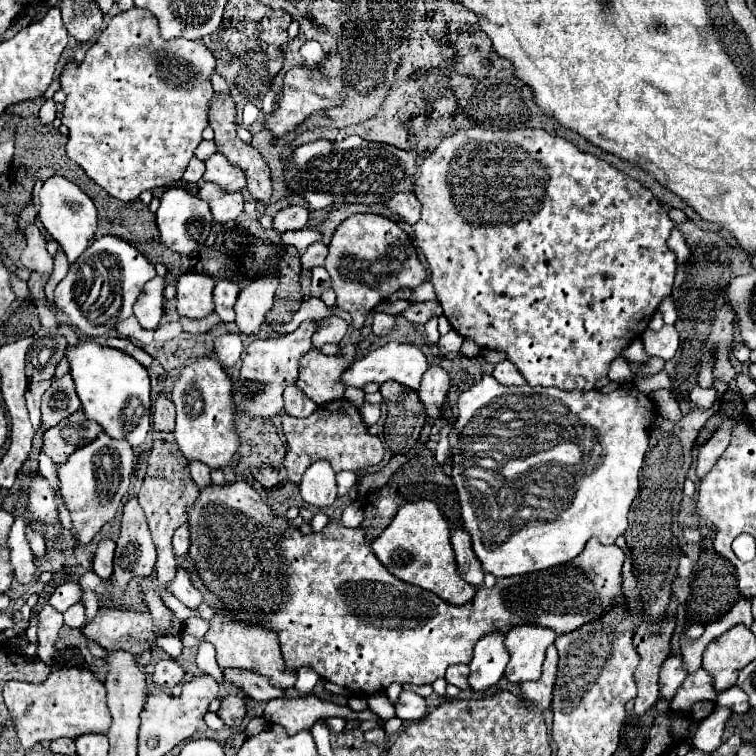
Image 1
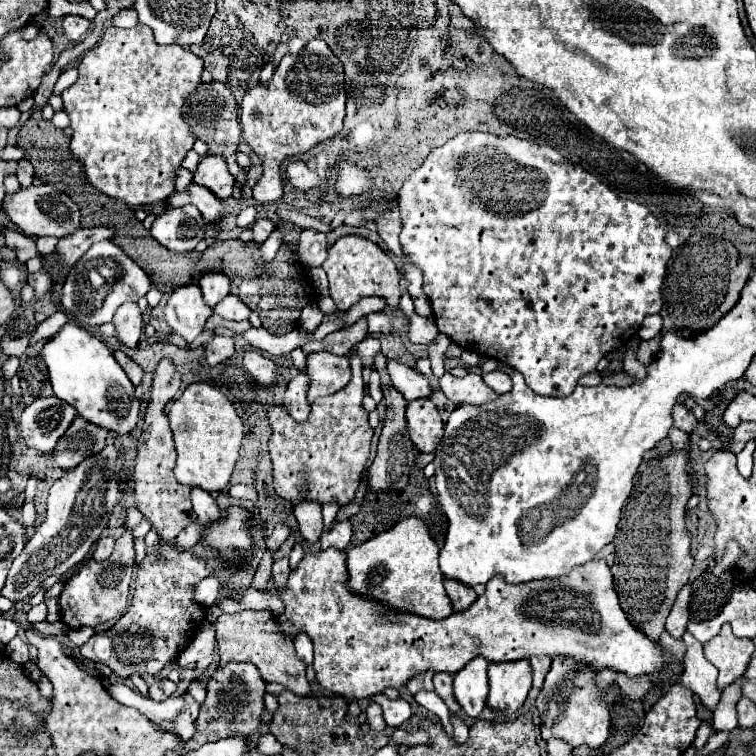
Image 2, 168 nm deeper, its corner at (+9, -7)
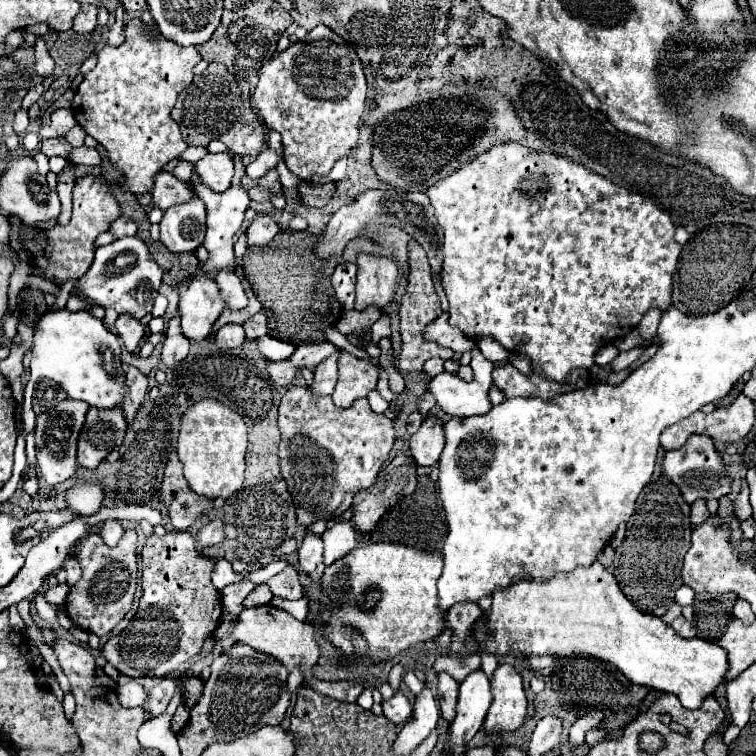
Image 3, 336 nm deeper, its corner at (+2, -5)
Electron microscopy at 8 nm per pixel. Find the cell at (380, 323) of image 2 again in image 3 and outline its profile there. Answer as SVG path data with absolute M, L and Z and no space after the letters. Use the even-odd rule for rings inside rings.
M290 387L284 393L278 427L282 433L280 467L302 527L318 519L336 519L348 511L354 495L374 485L396 441L394 421L374 413L368 399L356 399L352 407L340 409L328 395L316 395L308 387Z

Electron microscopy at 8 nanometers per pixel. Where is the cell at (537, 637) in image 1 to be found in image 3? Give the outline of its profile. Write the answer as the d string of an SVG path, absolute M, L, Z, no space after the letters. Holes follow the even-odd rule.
M500 665L492 677L492 705L484 719L486 735L516 731L526 721L528 701L520 673L512 665Z

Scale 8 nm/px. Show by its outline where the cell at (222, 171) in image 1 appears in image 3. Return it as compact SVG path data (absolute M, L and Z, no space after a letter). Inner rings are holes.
M208 153L196 163L196 171L210 189L216 189L220 193L230 187L230 179L234 175L234 163L228 153L216 153L216 155Z

